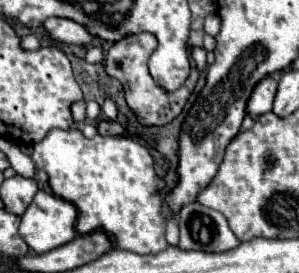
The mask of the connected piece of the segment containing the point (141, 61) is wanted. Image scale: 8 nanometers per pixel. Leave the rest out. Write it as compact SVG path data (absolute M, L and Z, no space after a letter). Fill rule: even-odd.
M135 34L135 36L123 38L121 42L115 42L115 44L111 46L111 50L107 52L107 58L105 58L105 68L107 68L107 72L109 72L113 78L117 78L117 80L123 84L123 88L125 88L127 108L137 116L139 124L143 124L143 126L165 126L165 124L169 124L177 114L181 114L181 110L183 110L183 106L185 106L189 94L193 92L193 88L195 88L195 84L197 84L197 78L199 78L199 70L197 70L197 68L191 68L189 78L181 84L179 90L175 90L175 92L171 92L171 94L165 92L165 90L161 90L161 88L153 82L153 78L151 78L151 74L149 74L149 70L147 70L147 60L149 60L151 52L155 50L155 46L157 46L157 40L155 40L153 34Z

